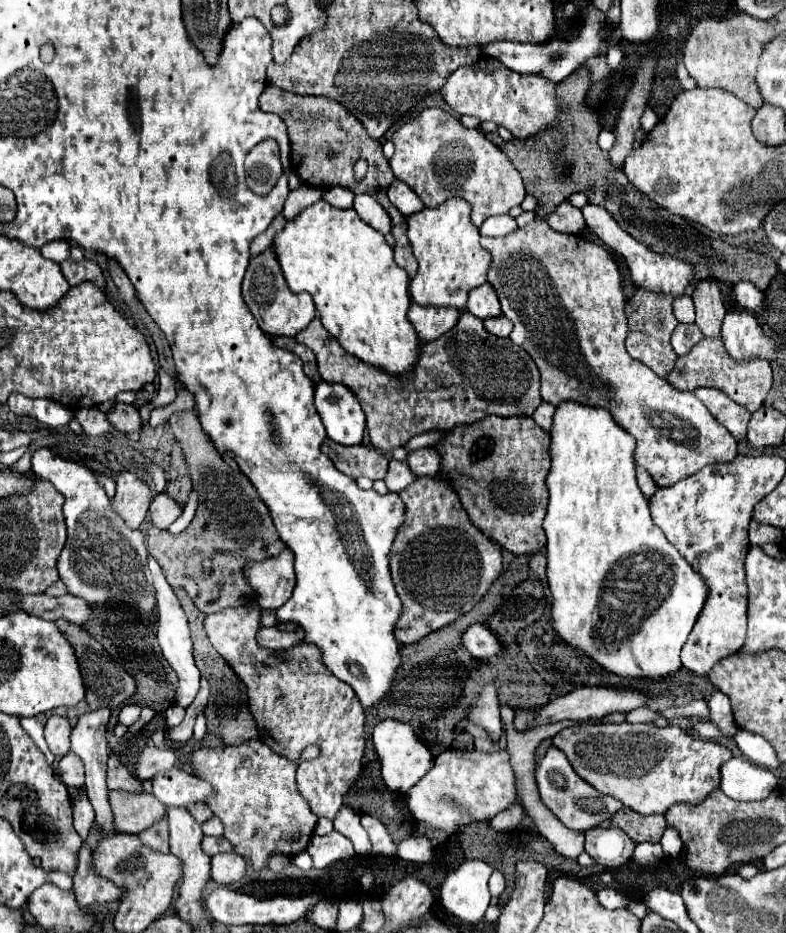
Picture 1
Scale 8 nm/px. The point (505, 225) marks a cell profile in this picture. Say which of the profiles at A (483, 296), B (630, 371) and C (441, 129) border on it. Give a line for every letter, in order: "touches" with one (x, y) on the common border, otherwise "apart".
A: apart
B: touches (499, 236)
C: touches (492, 216)

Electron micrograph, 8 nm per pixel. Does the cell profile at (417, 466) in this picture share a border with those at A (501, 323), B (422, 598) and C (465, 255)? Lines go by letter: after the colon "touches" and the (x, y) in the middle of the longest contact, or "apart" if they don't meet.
A: apart
B: touches (426, 475)
C: apart

